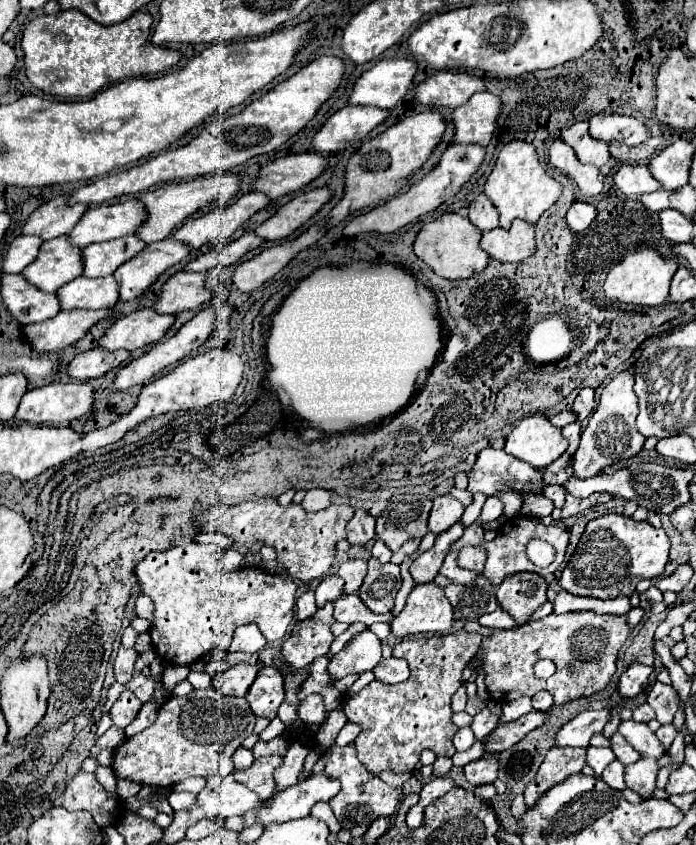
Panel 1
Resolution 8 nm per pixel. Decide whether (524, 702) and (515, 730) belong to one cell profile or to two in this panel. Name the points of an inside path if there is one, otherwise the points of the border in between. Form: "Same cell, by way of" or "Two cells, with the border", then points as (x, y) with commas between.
Two cells, with the border (497, 727), (504, 725), (504, 723), (510, 723), (510, 721), (516, 721), (516, 719), (531, 713), (533, 710)

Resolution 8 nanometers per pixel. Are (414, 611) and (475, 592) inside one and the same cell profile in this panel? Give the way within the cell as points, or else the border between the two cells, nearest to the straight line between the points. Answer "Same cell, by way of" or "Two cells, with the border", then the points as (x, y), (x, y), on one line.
Two cells, with the border (433, 582), (436, 583), (438, 587), (442, 588), (442, 591), (444, 591), (446, 597), (450, 600), (450, 603), (453, 607), (454, 620)

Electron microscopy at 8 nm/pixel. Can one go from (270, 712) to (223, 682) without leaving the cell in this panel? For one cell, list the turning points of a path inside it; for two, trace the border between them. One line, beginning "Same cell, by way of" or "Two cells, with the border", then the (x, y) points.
Two cells, with the border (245, 698), (245, 696), (248, 694), (248, 691), (250, 690), (250, 687), (252, 686), (252, 683), (254, 683), (254, 681), (256, 680), (260, 666)

